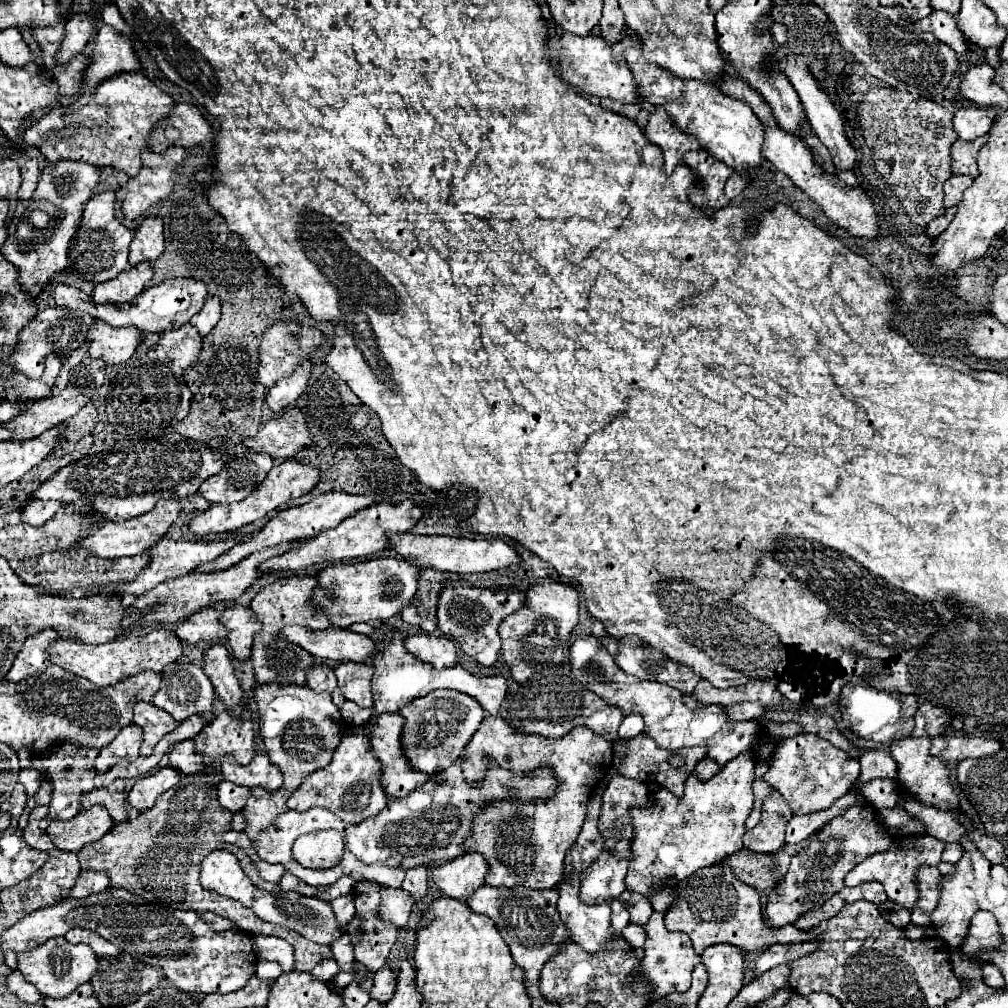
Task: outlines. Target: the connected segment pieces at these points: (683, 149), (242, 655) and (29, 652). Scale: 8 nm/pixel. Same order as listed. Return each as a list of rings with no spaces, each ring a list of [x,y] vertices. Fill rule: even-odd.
[[[656,108],[654,114],[648,120],[646,126],[646,138],[654,144],[658,144],[664,152],[666,160],[666,172],[672,174],[678,164],[682,164],[682,158],[688,150],[700,150],[702,146],[698,140],[688,140],[688,136],[676,128],[672,118],[666,114],[664,108]]]
[[[238,604],[226,606],[220,616],[220,622],[230,630],[228,646],[232,654],[240,662],[244,662],[252,652],[254,634],[262,628],[262,624],[256,620],[256,614],[252,612],[252,608],[238,606]]]
[[[46,630],[46,632],[40,632],[38,636],[32,636],[30,640],[26,640],[12,664],[12,670],[8,672],[8,678],[12,682],[18,682],[24,678],[42,674],[50,666],[50,656],[46,656],[46,648],[56,638],[58,638],[58,634],[54,630]]]

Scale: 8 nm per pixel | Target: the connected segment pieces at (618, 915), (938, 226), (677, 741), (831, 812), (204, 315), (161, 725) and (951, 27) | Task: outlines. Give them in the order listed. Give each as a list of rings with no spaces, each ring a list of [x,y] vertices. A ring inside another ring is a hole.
[[[612,900],[612,930],[616,934],[620,934],[620,930],[628,924],[628,912],[626,912],[626,906],[620,904],[618,900]]]
[[[948,208],[944,216],[934,218],[934,220],[926,226],[926,236],[928,236],[928,238],[936,238],[936,236],[940,236],[940,234],[948,228],[948,224],[952,222],[954,214],[956,214],[956,210],[954,210],[954,208]]]
[[[576,636],[574,644],[570,646],[570,666],[572,674],[602,700],[622,708],[626,714],[640,712],[646,722],[644,734],[650,736],[654,742],[658,742],[662,748],[708,746],[706,756],[718,760],[720,764],[726,764],[726,760],[732,760],[738,754],[750,752],[754,730],[758,730],[754,720],[752,722],[726,720],[726,712],[722,712],[722,706],[706,706],[696,710],[686,708],[682,702],[682,694],[676,688],[670,688],[668,684],[660,682],[646,682],[620,670],[614,658],[608,654],[608,650],[600,644],[596,636]]]
[[[846,794],[840,800],[834,802],[832,808],[810,814],[810,816],[792,816],[792,820],[786,826],[786,844],[800,844],[808,836],[812,836],[820,824],[826,824],[826,820],[832,820],[832,816],[838,816],[848,804],[854,804],[854,794]]]
[[[208,296],[204,308],[198,312],[198,316],[194,316],[194,320],[196,320],[196,328],[202,336],[210,334],[210,330],[220,320],[220,298],[218,296]]]
[[[136,704],[134,706],[134,724],[138,728],[142,728],[142,734],[144,734],[144,742],[140,746],[142,756],[150,756],[150,752],[154,750],[158,740],[178,726],[178,722],[168,712],[154,708],[154,704]]]
[[[934,10],[930,18],[924,18],[924,20],[916,22],[914,26],[916,26],[918,30],[932,32],[940,42],[944,42],[944,44],[948,44],[950,48],[954,48],[956,54],[964,54],[964,52],[968,52],[966,38],[964,38],[964,34],[958,30],[956,20],[954,20],[952,14]]]

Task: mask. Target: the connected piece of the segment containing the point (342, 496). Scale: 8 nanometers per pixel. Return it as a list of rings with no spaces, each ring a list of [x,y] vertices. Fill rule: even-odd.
[[[326,492],[326,494],[320,494],[318,498],[314,498],[312,502],[302,504],[302,506],[280,510],[260,532],[254,534],[252,540],[236,544],[230,552],[218,556],[218,560],[212,560],[210,564],[206,564],[206,572],[218,572],[222,568],[230,568],[230,566],[238,564],[242,558],[250,556],[252,552],[258,552],[258,550],[264,550],[264,548],[270,548],[270,546],[276,546],[276,544],[282,544],[282,542],[294,542],[294,540],[302,540],[302,538],[312,538],[312,536],[316,536],[318,532],[322,532],[326,528],[336,528],[342,520],[346,520],[346,518],[354,516],[358,510],[370,508],[374,504],[376,504],[374,498],[368,498],[368,496],[346,494],[346,492]]]

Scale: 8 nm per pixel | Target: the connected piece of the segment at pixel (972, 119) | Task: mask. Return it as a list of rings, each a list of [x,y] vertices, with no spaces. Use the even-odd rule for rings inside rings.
[[[960,108],[954,116],[954,130],[962,140],[976,140],[990,132],[994,118],[982,108]]]

